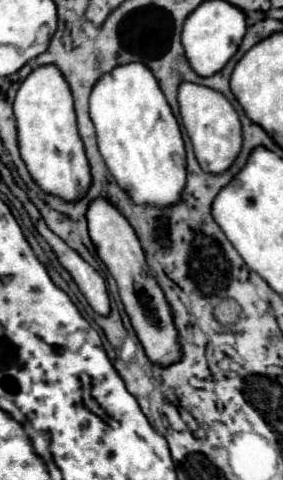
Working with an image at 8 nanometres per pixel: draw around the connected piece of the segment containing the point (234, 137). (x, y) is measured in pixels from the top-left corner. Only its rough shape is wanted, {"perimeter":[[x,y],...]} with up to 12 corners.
{"perimeter":[[180,84],[182,124],[202,170],[224,172],[242,148],[234,106]]}

